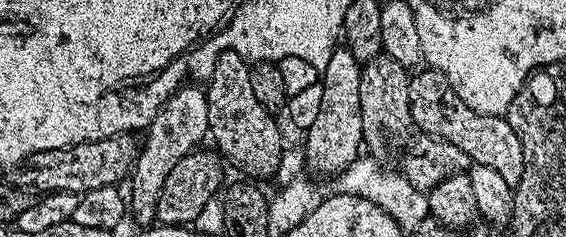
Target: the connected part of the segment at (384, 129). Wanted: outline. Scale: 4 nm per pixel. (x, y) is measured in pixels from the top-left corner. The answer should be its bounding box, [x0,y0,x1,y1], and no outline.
[359,53,414,160]

